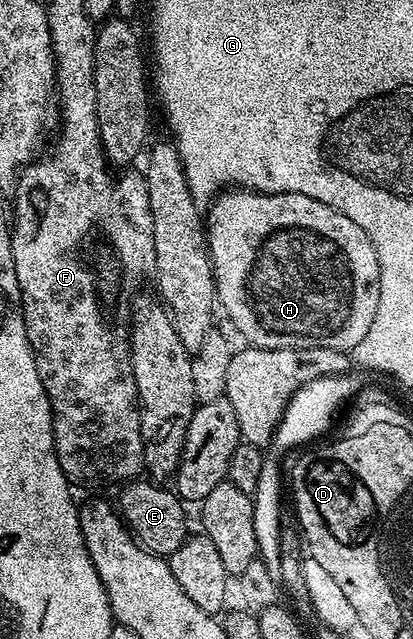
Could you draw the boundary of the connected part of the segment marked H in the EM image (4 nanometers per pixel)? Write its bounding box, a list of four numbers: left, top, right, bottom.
[206,190,380,353]

